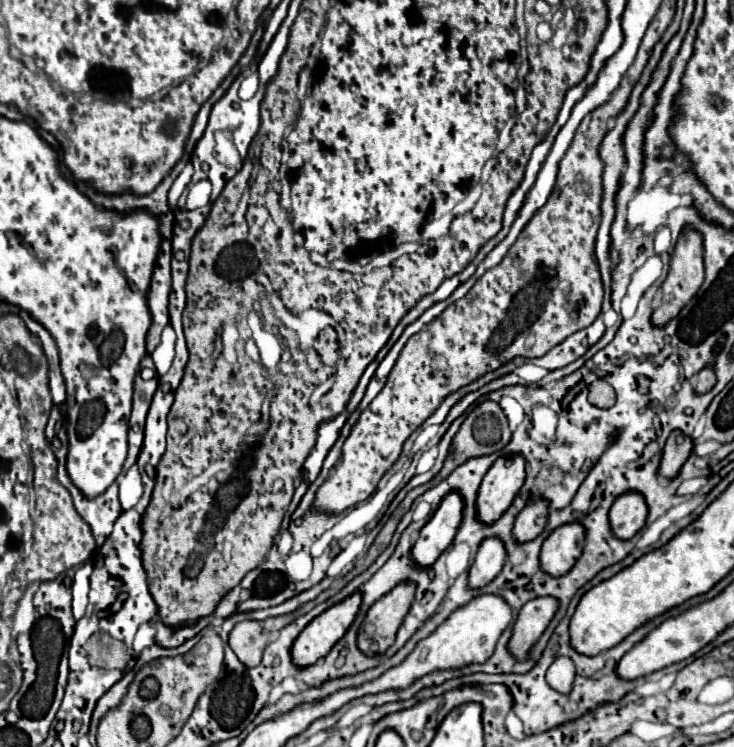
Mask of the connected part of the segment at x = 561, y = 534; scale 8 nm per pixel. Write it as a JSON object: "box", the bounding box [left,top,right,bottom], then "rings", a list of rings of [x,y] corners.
{"box":[540,524,584,576],"rings":[[[564,524],[556,528],[542,544],[540,568],[548,576],[564,576],[572,570],[584,548],[584,526]]]}

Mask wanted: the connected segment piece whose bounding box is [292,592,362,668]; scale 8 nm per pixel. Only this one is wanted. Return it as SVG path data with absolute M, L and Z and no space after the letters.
M354 592L340 604L316 616L296 638L292 646L292 660L298 668L308 668L322 660L332 646L346 634L356 618L362 596Z

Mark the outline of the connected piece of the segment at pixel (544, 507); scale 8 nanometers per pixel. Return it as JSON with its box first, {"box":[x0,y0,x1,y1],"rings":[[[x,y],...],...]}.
{"box":[512,498,548,544],"rings":[[[542,498],[530,500],[526,508],[516,516],[514,530],[512,530],[514,540],[520,544],[534,540],[544,530],[546,518],[548,518],[548,502]]]}

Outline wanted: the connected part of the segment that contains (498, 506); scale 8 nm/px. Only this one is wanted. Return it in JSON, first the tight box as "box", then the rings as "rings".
{"box":[476,456,526,524],"rings":[[[500,456],[486,472],[476,500],[476,518],[494,524],[512,504],[526,478],[522,456]]]}

